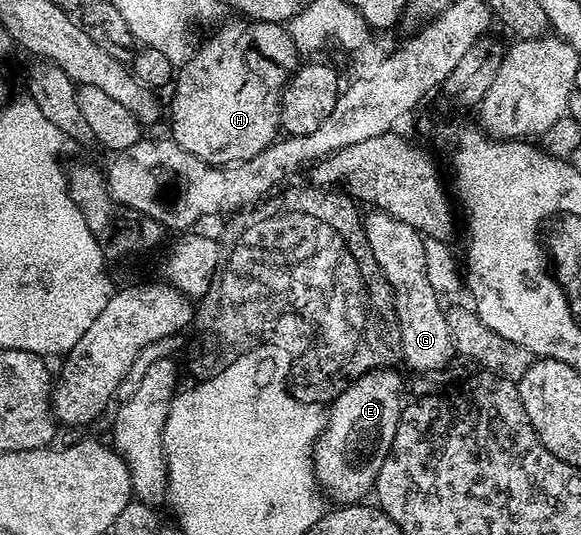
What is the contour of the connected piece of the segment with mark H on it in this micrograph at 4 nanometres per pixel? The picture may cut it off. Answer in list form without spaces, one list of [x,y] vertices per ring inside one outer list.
[[[233,18],[205,45],[198,47],[193,56],[176,73],[172,85],[173,101],[167,104],[171,139],[197,159],[212,165],[238,164],[251,159],[278,139],[281,128],[281,90],[285,81],[299,66],[299,53],[289,37],[288,27],[266,20]]]

